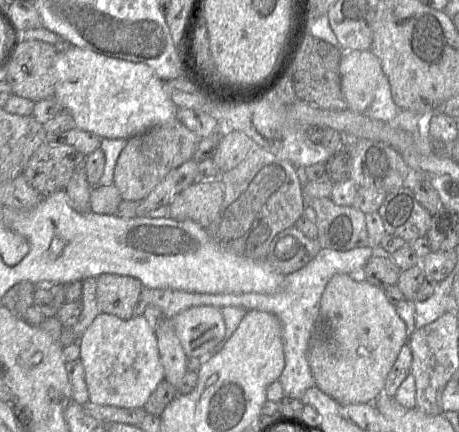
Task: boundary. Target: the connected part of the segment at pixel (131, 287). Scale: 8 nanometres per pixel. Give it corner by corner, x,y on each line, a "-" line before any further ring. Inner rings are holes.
102,274
96,279
99,311
122,320
133,317
133,309
144,289
140,280
116,274

